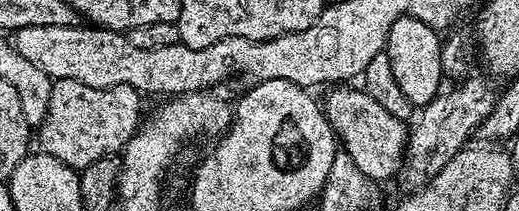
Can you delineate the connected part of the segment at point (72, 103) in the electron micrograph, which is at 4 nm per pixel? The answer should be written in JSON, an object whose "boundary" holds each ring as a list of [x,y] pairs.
{"boundary":[[[56,80],[51,89],[51,105],[47,109],[47,117],[39,128],[39,134],[41,134],[40,150],[46,155],[63,161],[63,165],[78,169],[91,165],[91,161],[116,156],[124,148],[125,142],[137,134],[139,130],[139,124],[143,119],[141,99],[143,100],[142,92],[127,85],[92,87],[91,85],[83,85],[83,81]]]}

